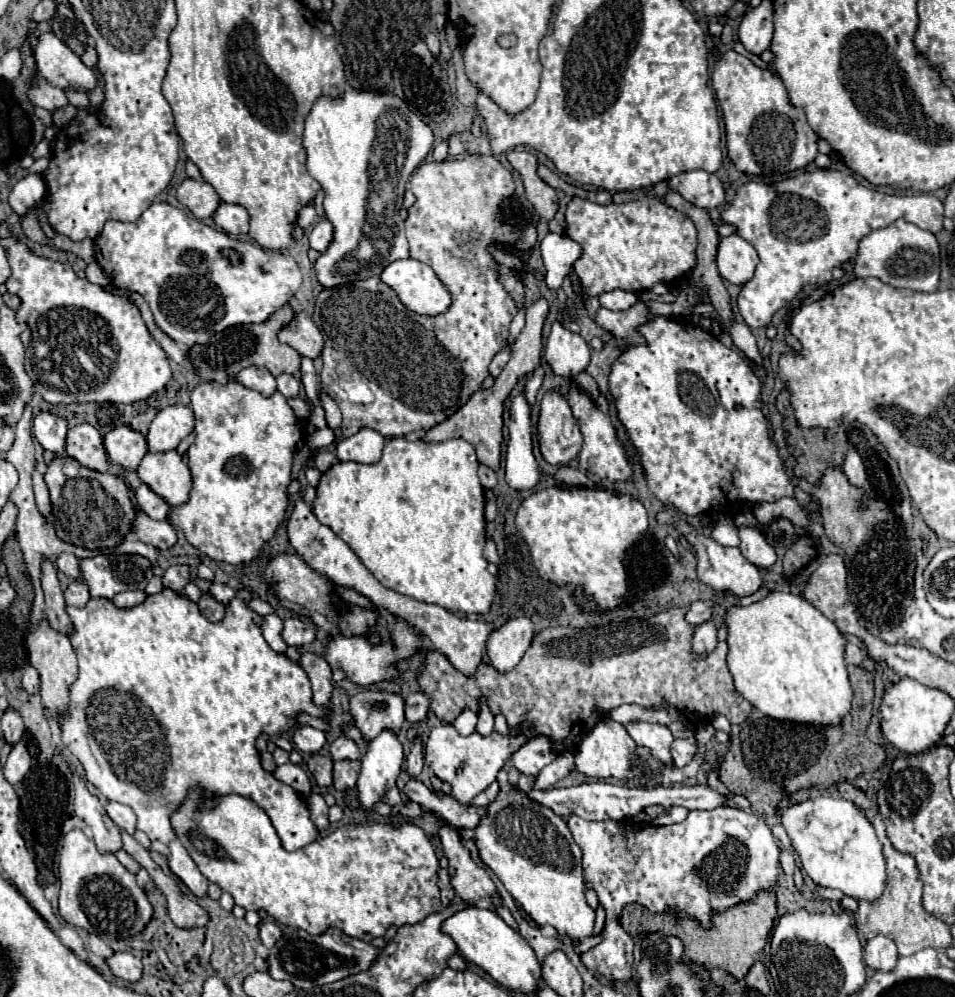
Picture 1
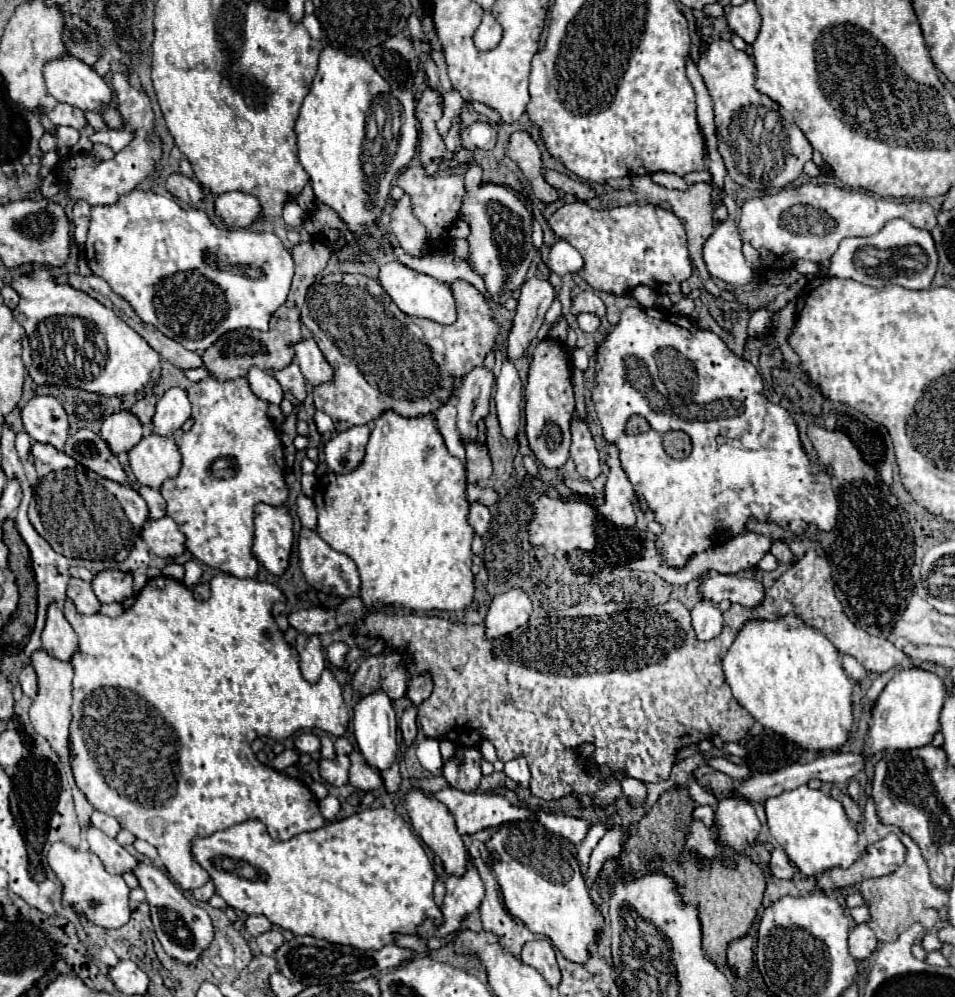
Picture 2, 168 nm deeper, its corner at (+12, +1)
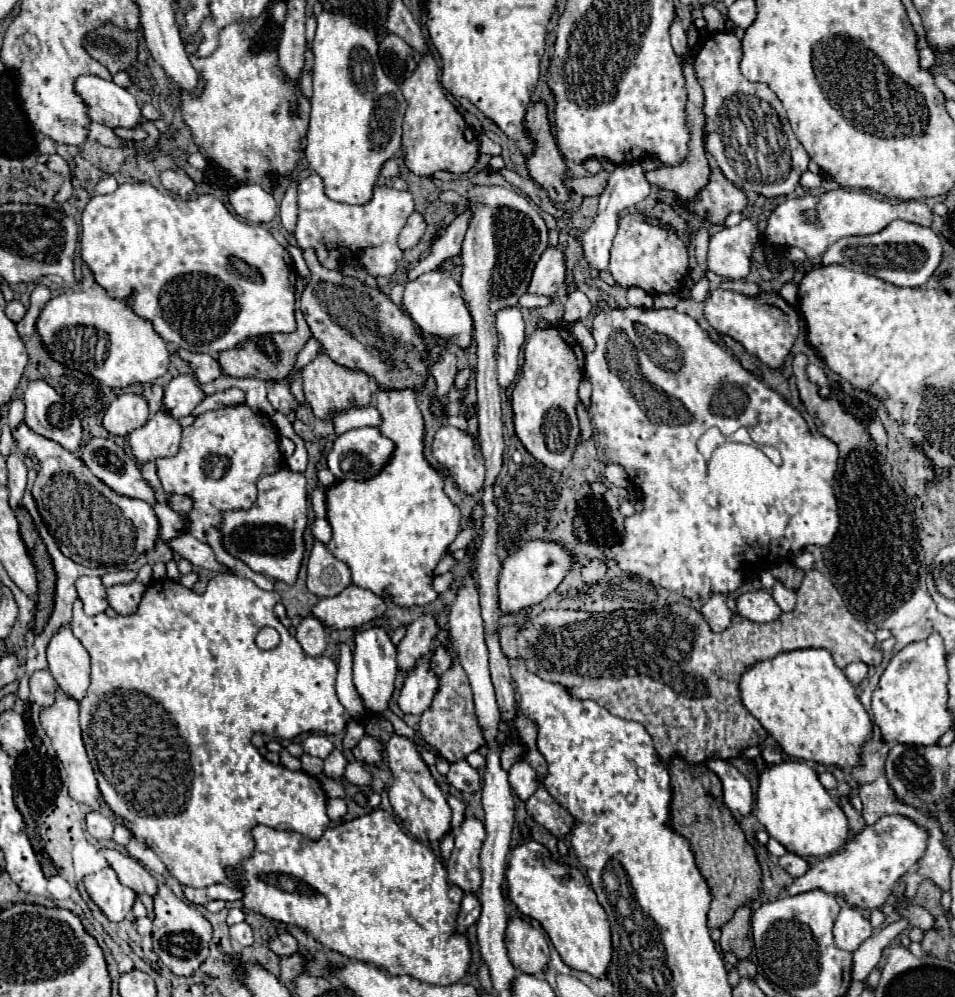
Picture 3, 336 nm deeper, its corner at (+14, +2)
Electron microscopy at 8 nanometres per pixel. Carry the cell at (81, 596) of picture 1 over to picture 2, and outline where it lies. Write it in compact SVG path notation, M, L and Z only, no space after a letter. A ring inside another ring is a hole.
M70 579L66 595L76 605L78 613L96 613L100 609L100 601L94 597L90 585L82 579Z

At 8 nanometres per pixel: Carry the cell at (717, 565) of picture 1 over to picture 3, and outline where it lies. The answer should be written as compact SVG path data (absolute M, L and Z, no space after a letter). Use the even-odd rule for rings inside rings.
M766 590L746 592L736 600L736 604L738 604L738 614L740 616L744 616L752 622L758 622L758 624L774 622L782 614L780 606L774 602L772 594L766 592Z

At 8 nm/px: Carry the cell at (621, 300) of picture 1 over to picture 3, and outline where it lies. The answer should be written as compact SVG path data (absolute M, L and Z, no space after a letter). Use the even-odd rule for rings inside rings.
M574 290L566 300L566 310L564 310L564 316L562 316L564 322L566 322L566 328L572 328L576 320L586 318L590 314L590 308L592 308L592 304L586 298L586 294L580 292L580 290Z

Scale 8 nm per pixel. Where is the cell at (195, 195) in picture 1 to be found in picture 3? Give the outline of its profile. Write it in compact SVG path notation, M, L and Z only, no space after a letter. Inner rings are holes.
M166 170L160 174L160 180L166 190L180 194L182 198L186 198L194 190L194 182L190 180L190 176L184 170Z

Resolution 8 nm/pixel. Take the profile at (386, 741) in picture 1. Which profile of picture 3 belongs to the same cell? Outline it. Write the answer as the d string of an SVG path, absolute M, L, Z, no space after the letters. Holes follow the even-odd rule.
M368 626L364 630L358 630L354 636L354 684L362 694L364 706L370 712L380 714L388 706L394 692L396 672L396 646L392 644L388 632L382 626Z

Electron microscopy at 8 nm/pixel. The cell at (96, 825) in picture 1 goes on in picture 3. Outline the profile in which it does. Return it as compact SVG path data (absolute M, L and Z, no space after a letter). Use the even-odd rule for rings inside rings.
M104 850L104 852L106 852L106 858L108 858L110 866L118 874L118 880L124 886L132 888L136 894L156 896L158 880L144 866L140 866L134 858L120 854L118 850Z

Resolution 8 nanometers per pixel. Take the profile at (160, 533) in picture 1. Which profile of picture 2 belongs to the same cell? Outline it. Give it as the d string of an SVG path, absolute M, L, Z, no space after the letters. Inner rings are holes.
M162 517L158 521L146 521L140 539L150 547L158 557L176 557L184 553L184 537L178 531L174 519Z

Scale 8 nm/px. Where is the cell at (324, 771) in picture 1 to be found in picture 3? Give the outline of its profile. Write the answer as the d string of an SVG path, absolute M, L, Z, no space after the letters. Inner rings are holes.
M304 754L302 758L300 758L300 762L302 762L302 770L304 772L308 772L308 774L312 774L312 776L320 776L322 774L322 760L316 760L314 756L308 756L308 754Z

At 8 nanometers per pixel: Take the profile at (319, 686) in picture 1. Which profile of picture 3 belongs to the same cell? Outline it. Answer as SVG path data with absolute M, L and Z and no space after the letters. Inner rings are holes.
M302 618L296 628L296 640L308 656L320 656L326 650L326 634L320 620L316 618Z

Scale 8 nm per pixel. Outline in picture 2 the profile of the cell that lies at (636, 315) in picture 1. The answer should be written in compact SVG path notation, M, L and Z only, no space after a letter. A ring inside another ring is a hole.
M580 313L576 321L584 333L594 333L600 327L600 317L596 317L594 313Z

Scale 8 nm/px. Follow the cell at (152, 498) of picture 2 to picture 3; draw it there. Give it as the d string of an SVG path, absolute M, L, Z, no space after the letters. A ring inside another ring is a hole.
M172 494L172 496L168 498L168 504L170 504L170 508L172 508L174 512L182 514L182 512L188 512L188 510L192 508L192 498L188 498L188 496L178 496L178 494Z

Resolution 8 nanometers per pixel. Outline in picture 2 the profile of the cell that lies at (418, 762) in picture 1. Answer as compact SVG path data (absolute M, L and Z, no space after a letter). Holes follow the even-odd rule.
M410 705L404 711L404 715L400 719L400 731L402 731L404 743L412 745L414 739L416 739L416 733L418 733L418 727L416 727L416 705Z

